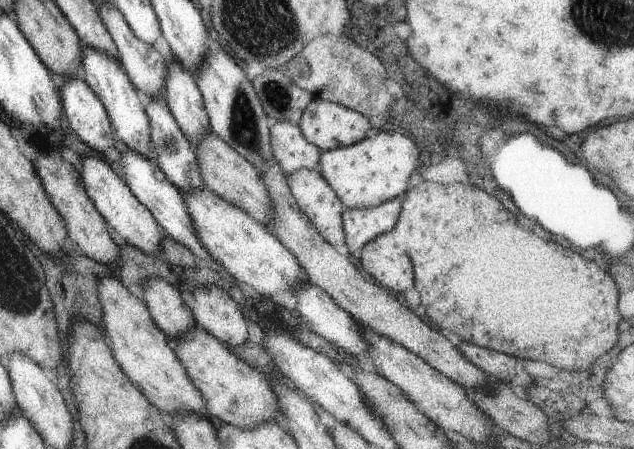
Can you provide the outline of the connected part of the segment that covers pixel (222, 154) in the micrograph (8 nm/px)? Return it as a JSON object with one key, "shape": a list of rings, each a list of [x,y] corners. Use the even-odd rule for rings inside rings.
{"shape":[[[210,133],[201,139],[194,148],[196,161],[202,176],[202,186],[246,212],[259,224],[266,225],[272,219],[274,210],[267,189],[256,168],[247,162],[234,148],[227,146],[217,135]]]}

